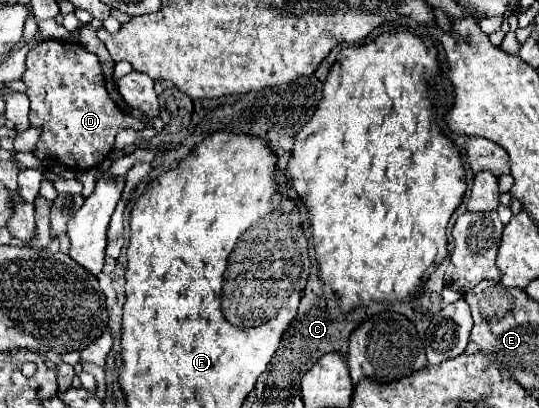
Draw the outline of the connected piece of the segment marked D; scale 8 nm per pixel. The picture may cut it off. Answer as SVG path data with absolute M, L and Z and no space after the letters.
M51 39L51 41L43 41L43 43L35 45L27 53L27 69L23 73L23 83L27 85L25 95L31 101L29 121L33 127L41 127L41 137L33 149L37 159L49 157L49 159L63 163L69 169L71 169L71 159L73 159L75 171L89 171L89 169L97 167L101 163L101 159L105 159L111 153L113 141L115 141L115 135L119 133L119 129L135 129L135 131L145 129L143 121L127 115L123 109L119 109L115 105L115 101L109 97L109 93L105 89L105 79L103 79L97 55L85 51L85 47L79 43Z

